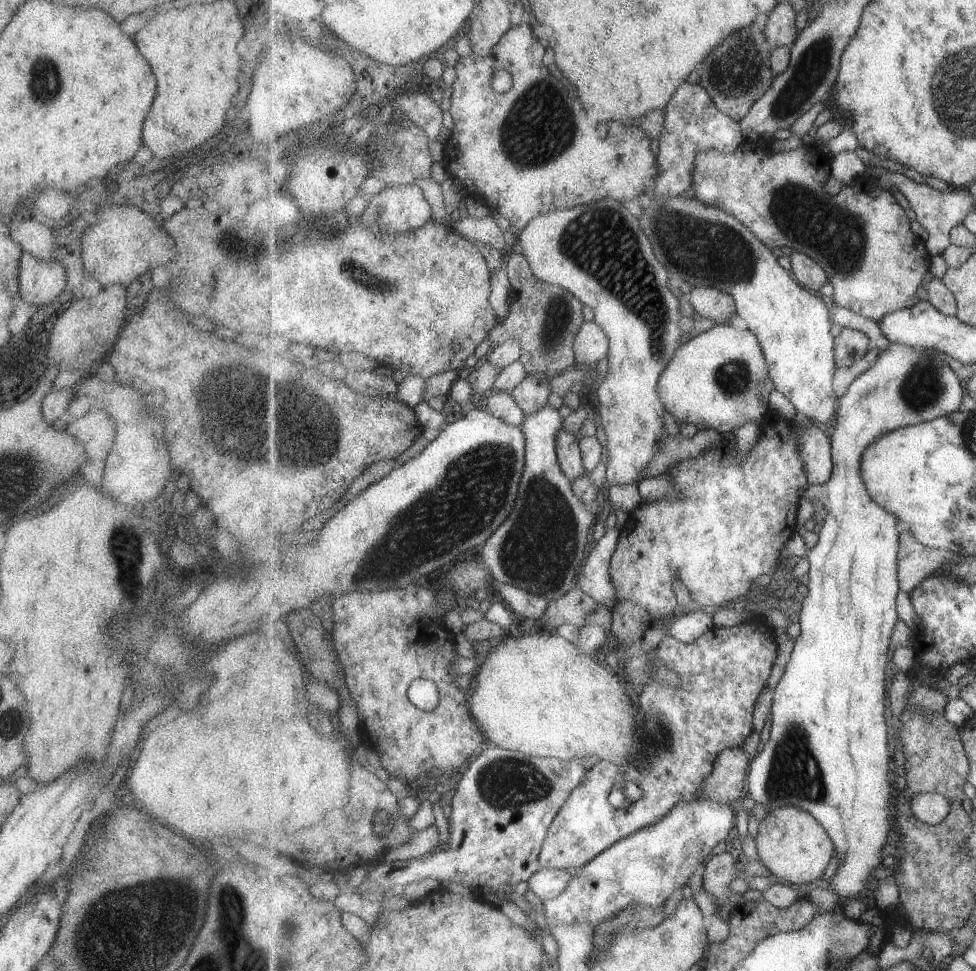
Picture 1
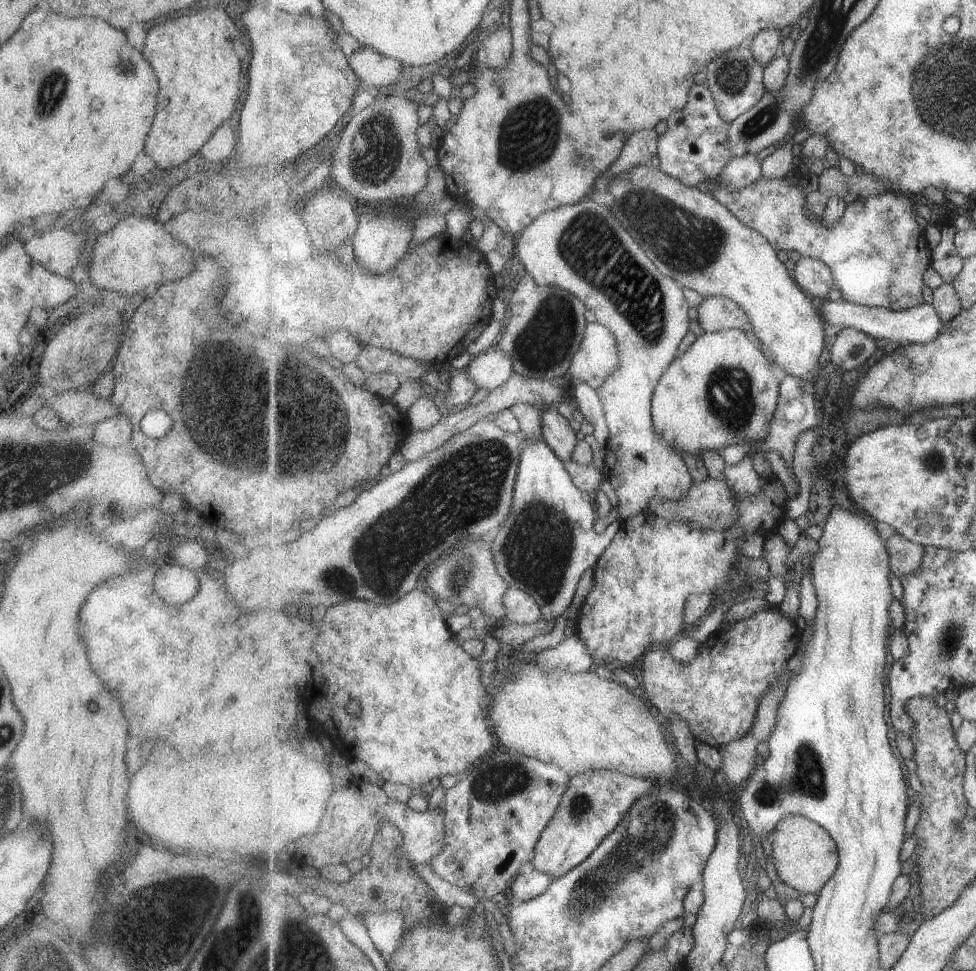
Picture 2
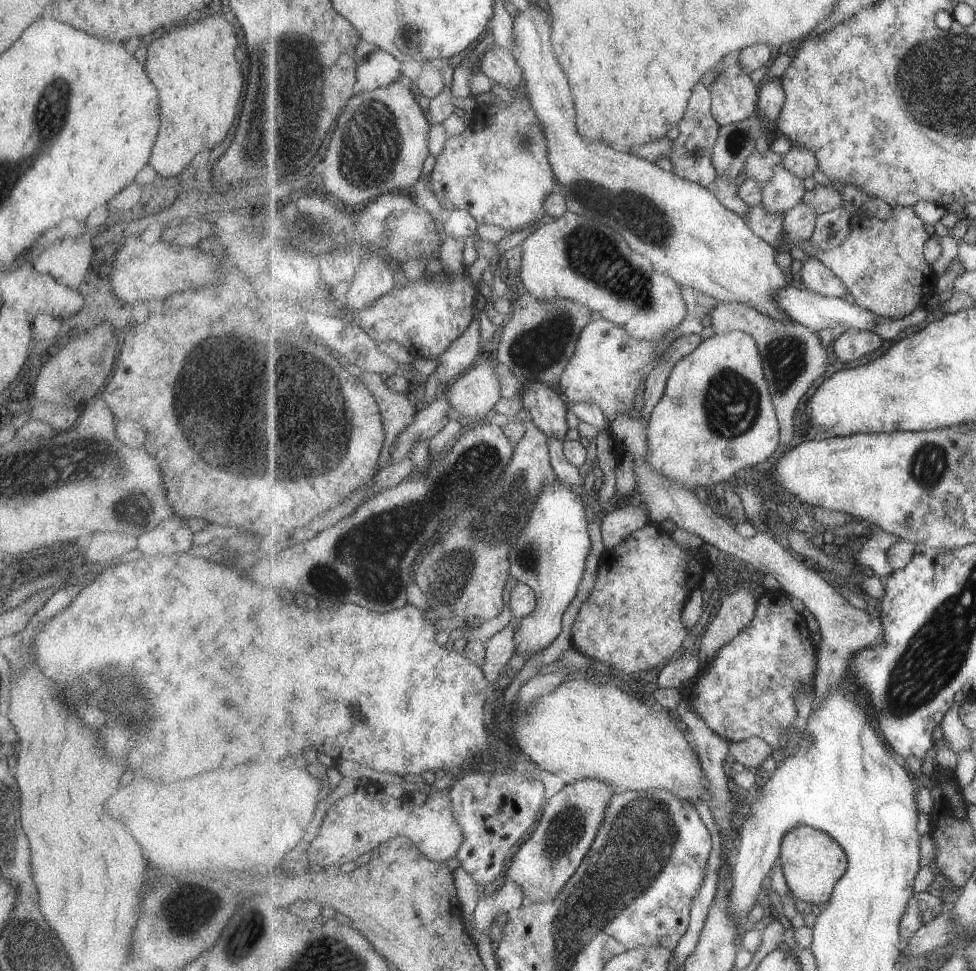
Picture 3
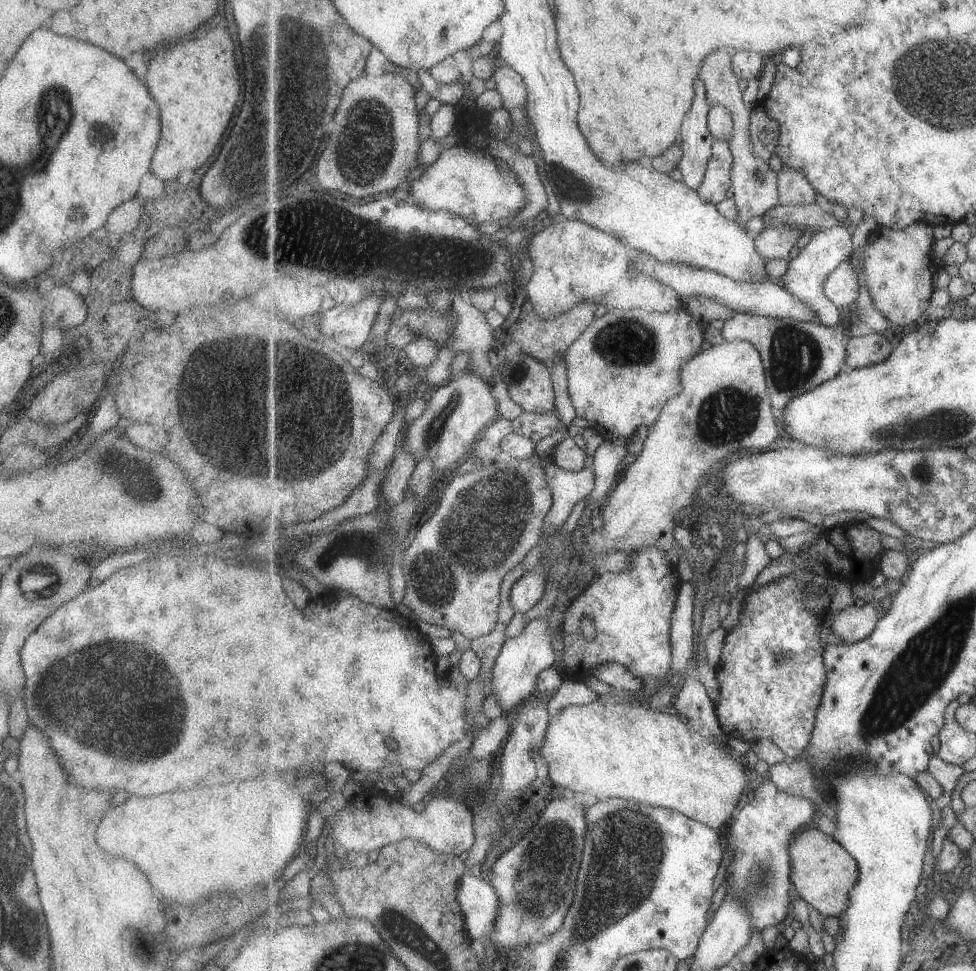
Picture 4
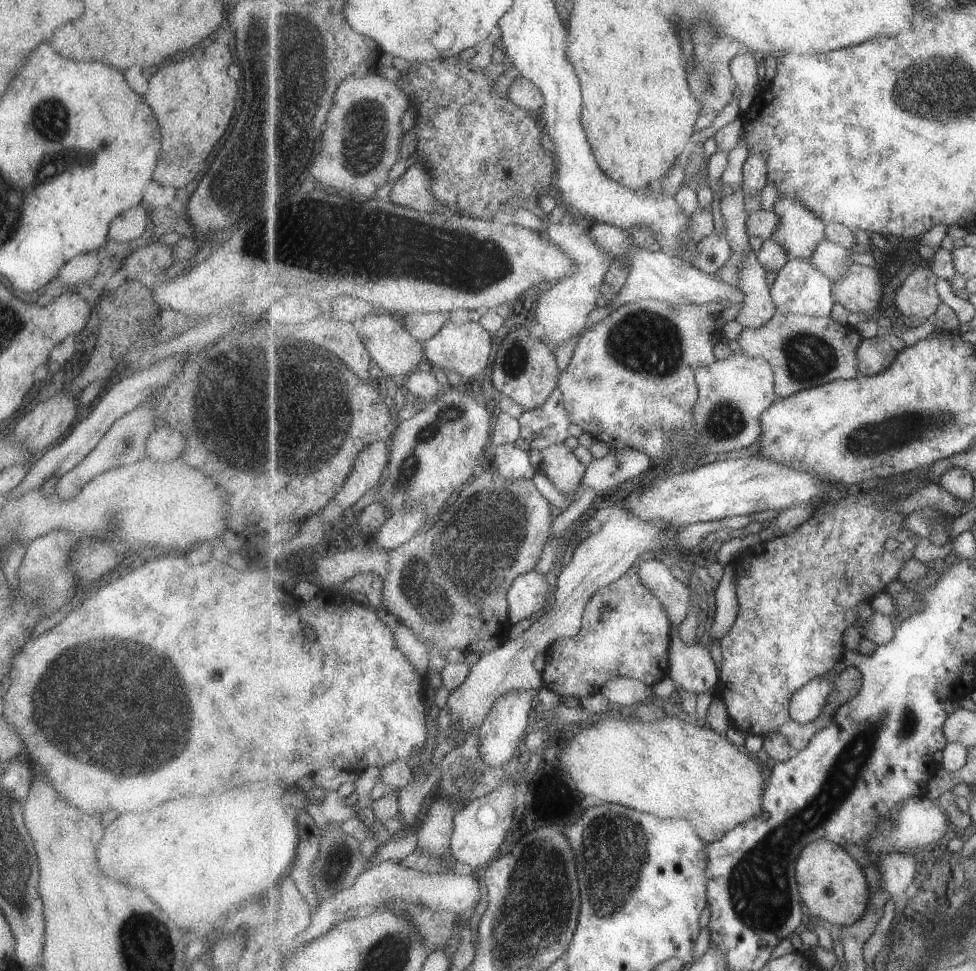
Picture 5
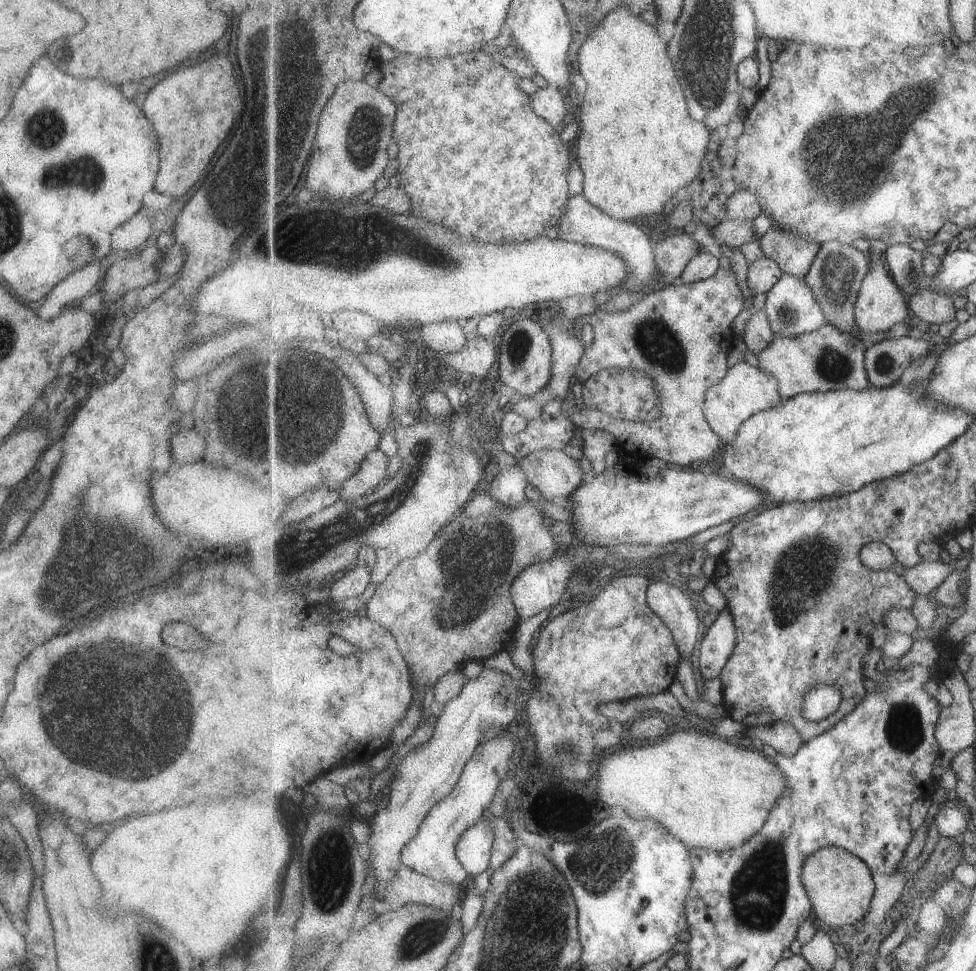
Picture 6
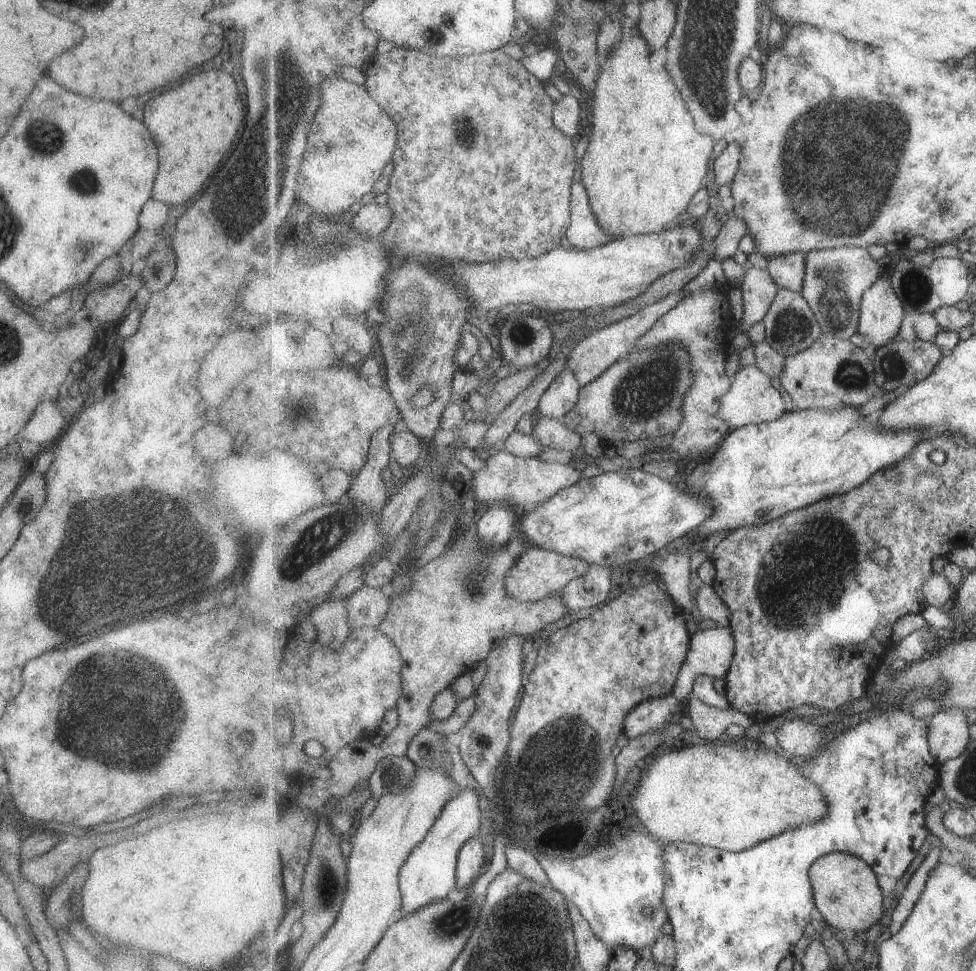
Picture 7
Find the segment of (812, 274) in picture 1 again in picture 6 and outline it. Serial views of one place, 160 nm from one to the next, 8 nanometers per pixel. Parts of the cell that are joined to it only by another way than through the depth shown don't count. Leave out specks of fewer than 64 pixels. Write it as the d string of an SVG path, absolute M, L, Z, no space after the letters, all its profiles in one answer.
M869 240L869 242L867 253L870 256L871 270L869 270L869 274L862 282L858 302L855 305L856 321L860 329L865 333L882 332L885 334L897 323L908 322L907 305L909 305L909 300L895 282L890 270L887 270L883 266L883 262L881 262L880 254L886 251L888 245L882 240Z

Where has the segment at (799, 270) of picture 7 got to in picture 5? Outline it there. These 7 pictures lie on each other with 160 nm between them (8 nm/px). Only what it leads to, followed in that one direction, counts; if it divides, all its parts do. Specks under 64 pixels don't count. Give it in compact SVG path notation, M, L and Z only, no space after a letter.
M779 195L773 206L781 222L771 238L793 258L810 261L818 244L825 239L825 221L798 199Z

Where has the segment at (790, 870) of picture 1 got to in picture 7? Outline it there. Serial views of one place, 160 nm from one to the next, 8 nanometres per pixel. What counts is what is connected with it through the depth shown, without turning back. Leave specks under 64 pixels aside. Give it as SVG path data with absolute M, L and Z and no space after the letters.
M830 853L813 863L810 876L816 908L825 922L839 932L863 932L884 917L885 894L878 874L866 860L846 853Z

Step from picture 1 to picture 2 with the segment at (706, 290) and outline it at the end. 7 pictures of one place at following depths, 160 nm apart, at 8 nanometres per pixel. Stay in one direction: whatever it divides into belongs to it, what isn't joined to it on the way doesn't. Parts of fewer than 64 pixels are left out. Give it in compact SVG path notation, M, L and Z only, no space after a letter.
M727 296L704 297L697 310L699 324L707 333L739 329L754 337L749 313Z

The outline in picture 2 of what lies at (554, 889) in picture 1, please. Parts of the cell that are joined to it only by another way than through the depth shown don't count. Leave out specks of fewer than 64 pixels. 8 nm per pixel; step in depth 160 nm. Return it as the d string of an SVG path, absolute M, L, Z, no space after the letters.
M531 868L524 869L523 874L517 876L509 888L508 896L514 903L528 901L543 894L554 880L547 873L535 871Z

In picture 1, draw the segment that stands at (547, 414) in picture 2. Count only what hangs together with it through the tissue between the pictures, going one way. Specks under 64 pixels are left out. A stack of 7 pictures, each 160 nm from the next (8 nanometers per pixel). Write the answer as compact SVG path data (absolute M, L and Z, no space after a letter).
M561 430L558 434L556 445L561 468L572 482L587 474L580 445L580 437L577 434L569 434L567 430Z

